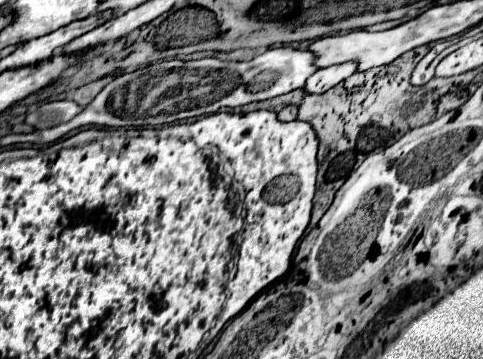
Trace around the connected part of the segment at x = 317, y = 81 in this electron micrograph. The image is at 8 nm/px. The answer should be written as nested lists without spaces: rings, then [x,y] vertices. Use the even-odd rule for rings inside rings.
[[[347,61],[347,63],[341,63],[341,65],[333,65],[333,67],[319,69],[317,73],[313,73],[307,79],[305,89],[309,93],[325,93],[327,89],[331,89],[337,83],[345,81],[347,77],[351,77],[355,71],[357,71],[357,61]]]

